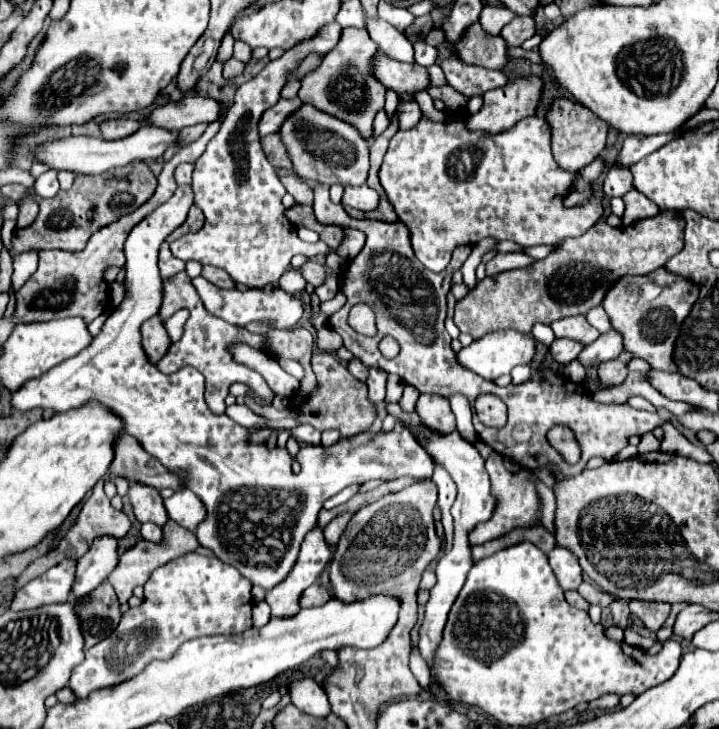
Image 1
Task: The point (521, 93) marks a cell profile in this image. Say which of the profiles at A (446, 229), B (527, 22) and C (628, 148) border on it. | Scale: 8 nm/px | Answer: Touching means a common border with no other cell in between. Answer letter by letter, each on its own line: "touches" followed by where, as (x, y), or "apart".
A: touches (519, 121)
B: apart
C: apart

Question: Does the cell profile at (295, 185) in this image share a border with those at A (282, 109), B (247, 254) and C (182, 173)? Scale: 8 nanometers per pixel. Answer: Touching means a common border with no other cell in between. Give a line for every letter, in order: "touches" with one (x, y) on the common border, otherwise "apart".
A: apart
B: touches (281, 183)
C: apart

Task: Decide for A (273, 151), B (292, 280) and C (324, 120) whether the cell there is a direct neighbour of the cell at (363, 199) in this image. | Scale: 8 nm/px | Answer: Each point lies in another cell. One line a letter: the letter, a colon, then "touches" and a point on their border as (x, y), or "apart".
A: apart
B: apart
C: touches (354, 186)

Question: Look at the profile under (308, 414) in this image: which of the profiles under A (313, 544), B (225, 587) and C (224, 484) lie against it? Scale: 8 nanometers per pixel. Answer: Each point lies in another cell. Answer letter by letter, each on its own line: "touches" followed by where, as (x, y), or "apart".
A: apart
B: apart
C: touches (354, 434)

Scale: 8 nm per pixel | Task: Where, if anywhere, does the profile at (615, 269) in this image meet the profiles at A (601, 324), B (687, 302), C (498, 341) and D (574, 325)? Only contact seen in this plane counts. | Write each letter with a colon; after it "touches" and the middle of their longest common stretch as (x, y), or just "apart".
A: touches (592, 308)
B: touches (628, 275)
C: touches (502, 329)
D: touches (567, 317)

